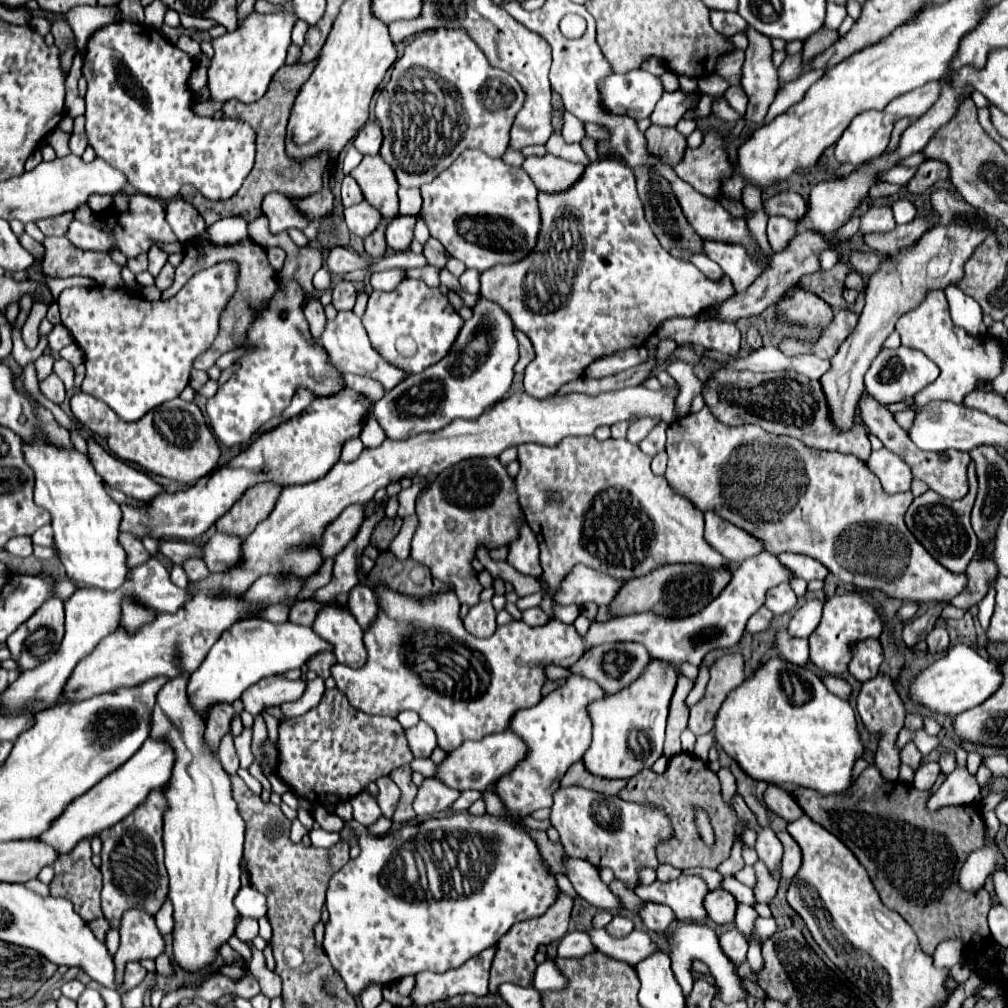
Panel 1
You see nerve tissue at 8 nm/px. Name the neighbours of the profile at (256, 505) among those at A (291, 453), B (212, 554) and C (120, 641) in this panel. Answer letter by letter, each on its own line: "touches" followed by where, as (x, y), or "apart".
A: touches (245, 493)
B: touches (230, 535)
C: touches (267, 517)

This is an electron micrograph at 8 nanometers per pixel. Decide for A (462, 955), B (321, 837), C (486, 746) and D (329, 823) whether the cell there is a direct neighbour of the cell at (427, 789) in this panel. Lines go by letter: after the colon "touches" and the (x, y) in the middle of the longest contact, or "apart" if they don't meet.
A: touches (431, 816)
B: apart
C: touches (447, 784)
D: apart

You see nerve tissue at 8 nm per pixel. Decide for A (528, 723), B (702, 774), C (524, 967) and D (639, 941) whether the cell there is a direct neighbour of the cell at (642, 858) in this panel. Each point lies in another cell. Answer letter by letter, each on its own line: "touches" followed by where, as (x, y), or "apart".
A: touches (552, 797)
B: touches (664, 811)
C: apart
D: apart

